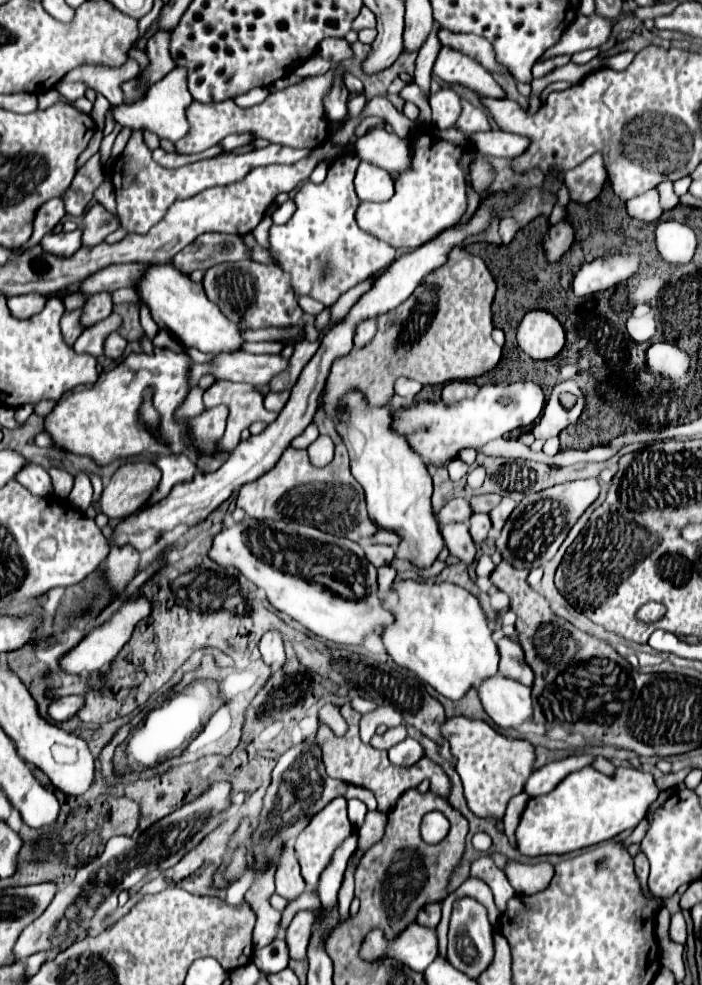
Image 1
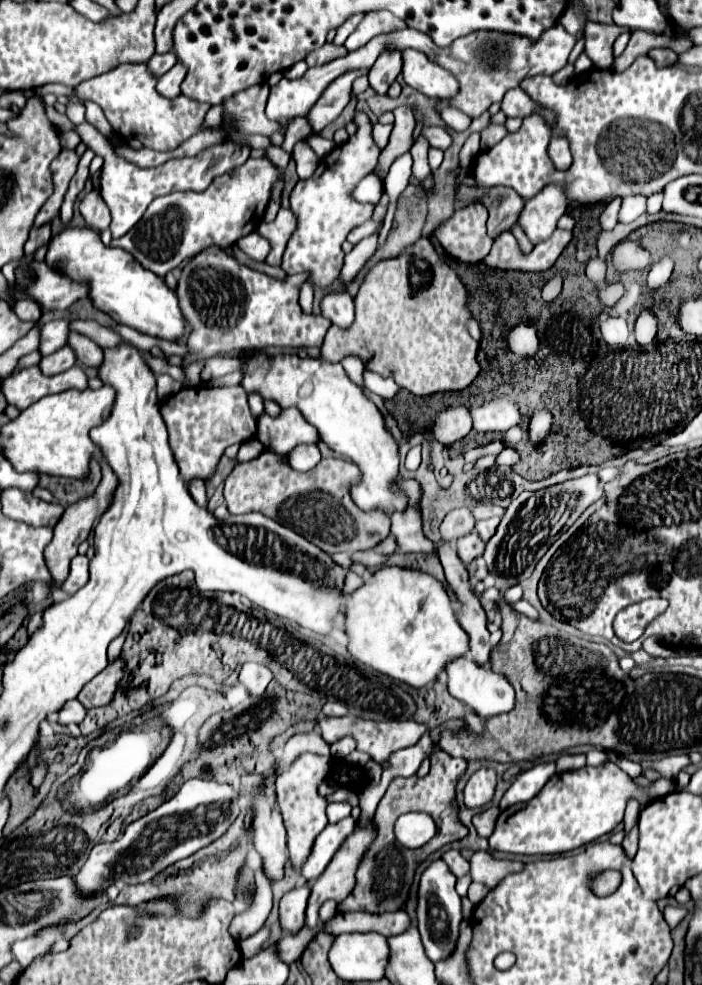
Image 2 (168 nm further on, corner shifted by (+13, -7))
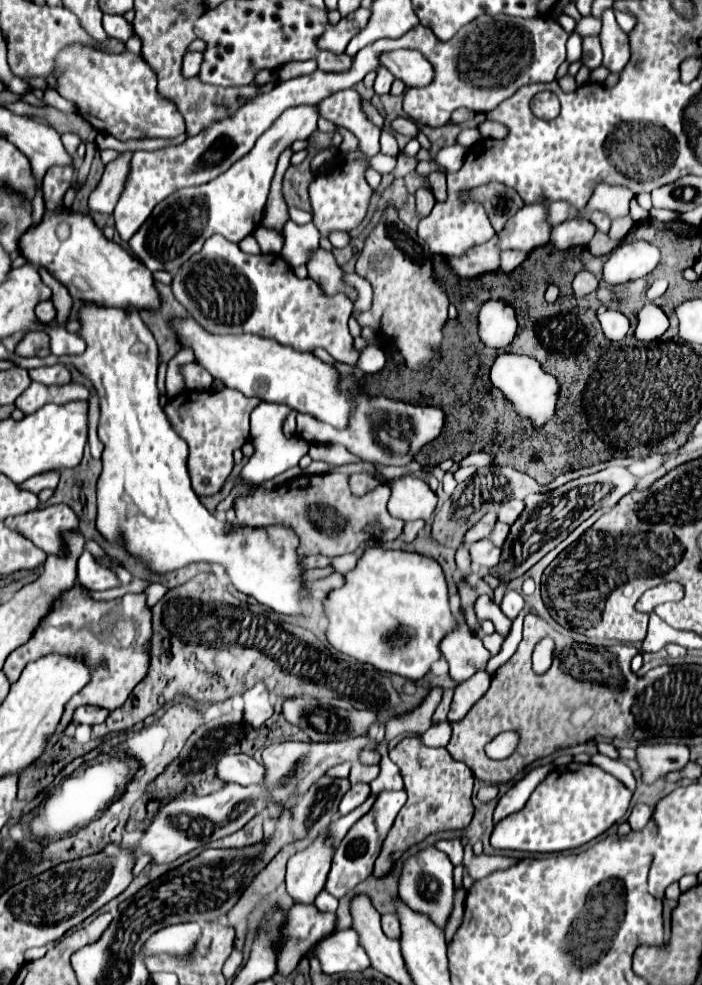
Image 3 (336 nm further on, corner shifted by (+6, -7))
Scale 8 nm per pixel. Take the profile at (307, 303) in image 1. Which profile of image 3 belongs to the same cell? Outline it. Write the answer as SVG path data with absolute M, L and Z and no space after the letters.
M260 225L255 229L253 235L262 247L262 253L276 253L278 255L284 247L284 235L276 229L268 229L268 227Z

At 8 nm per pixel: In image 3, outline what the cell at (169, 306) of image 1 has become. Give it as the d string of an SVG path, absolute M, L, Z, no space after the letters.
M56 209L56 213L46 211L42 223L24 233L20 239L20 249L30 263L46 267L70 291L72 299L100 307L118 307L126 313L158 311L162 305L162 297L146 265L118 243L108 241L90 215L64 209Z

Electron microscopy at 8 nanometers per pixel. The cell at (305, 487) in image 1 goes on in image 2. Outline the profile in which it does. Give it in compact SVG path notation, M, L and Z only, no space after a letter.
M263 451L257 459L235 465L225 479L223 495L233 515L259 511L293 529L329 555L339 551L355 553L379 545L391 527L391 519L385 513L363 513L353 503L349 489L359 479L357 465L345 459L321 459L315 469L297 473L289 465L283 465L277 453Z

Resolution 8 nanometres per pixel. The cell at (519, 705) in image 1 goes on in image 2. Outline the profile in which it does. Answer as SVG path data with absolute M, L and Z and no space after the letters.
M459 657L457 661L451 661L449 665L445 665L445 671L447 671L447 677L449 677L449 683L447 683L449 693L455 699L467 703L477 715L491 717L491 715L507 713L509 709L513 709L515 693L513 693L513 687L509 685L509 681L505 681L503 675L499 675L491 669L485 669L485 667L477 665L473 659L467 659L467 657Z

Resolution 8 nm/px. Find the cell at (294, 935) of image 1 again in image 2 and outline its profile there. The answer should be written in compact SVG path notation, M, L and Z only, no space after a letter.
M309 883L287 891L279 901L279 919L283 933L293 935L305 925L305 907L309 899Z

